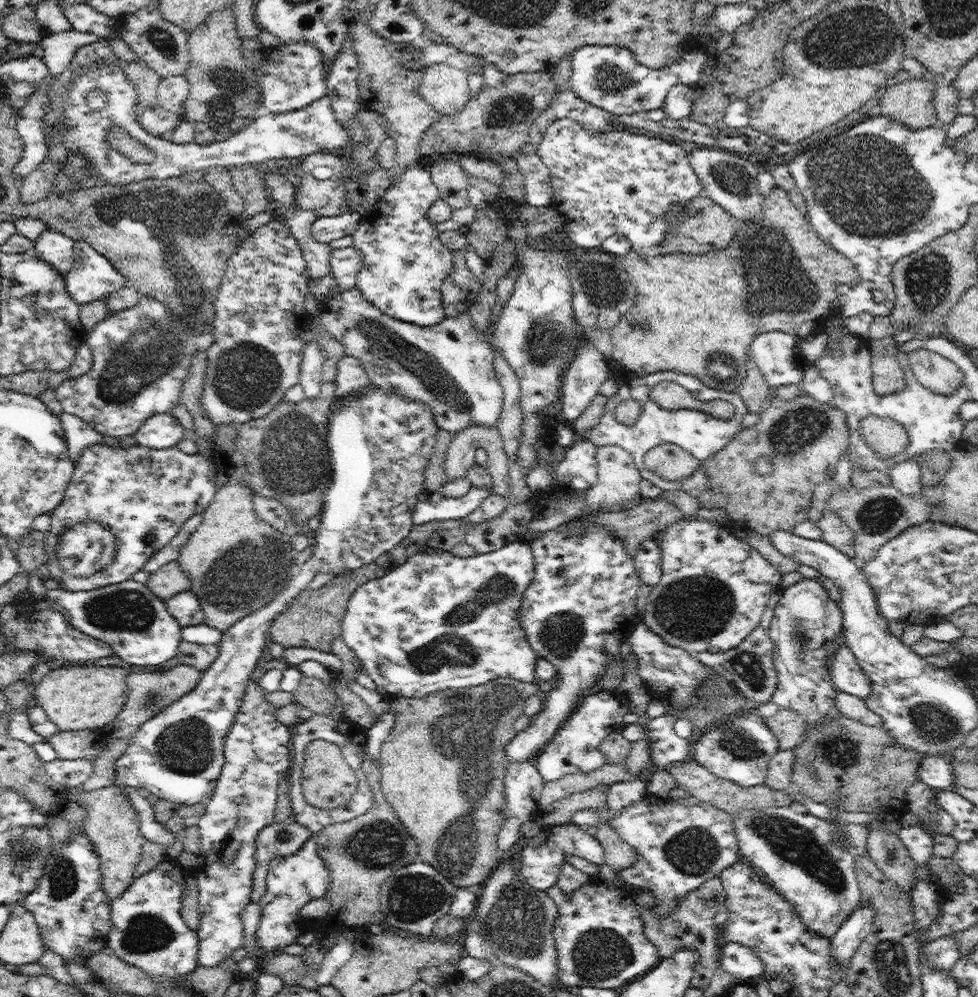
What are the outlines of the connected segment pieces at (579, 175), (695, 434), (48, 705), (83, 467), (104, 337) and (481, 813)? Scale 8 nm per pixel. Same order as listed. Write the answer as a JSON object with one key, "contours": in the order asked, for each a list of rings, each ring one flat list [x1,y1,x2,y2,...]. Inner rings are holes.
{"contours":[[[562,118,555,120,546,130,542,136,541,143,538,146,538,153,543,163,548,167,552,180,553,199,550,206,554,206,560,214,565,218,565,228,571,242,578,247,584,249,599,250,602,242,613,234,620,233,631,242,632,248,652,248,652,246,660,246,664,237,667,235,667,210,673,205,683,206,700,194,703,194,703,184,700,182,698,175,694,172,692,165,689,163,688,150,682,150,684,146,666,142,666,140,658,140,658,138,646,138,640,134,630,134,630,132,618,132,616,129,606,130,605,132,597,132,597,130,588,130,582,124,578,124,571,118]],[[664,371,632,379,630,382,622,381,618,391,607,398,604,414,600,417,600,422,584,433,584,440,590,440,597,448,600,446,614,445,626,449,633,456,641,477,644,480,651,480,654,479,654,477,648,473,647,468,643,464,643,456,649,450,656,448,656,446,662,443,673,443,687,450,694,458,702,462,724,449,738,433,744,430,742,428,742,416,746,413,747,406,744,404,738,392,716,390,715,388,710,388,702,384,702,382,692,376,676,373,675,371],[664,381,674,382,680,384,682,387,686,387,697,400,706,402,715,399,728,400,728,402,734,405,734,416,730,420,722,420,721,418,716,418,700,410,666,410,658,406,649,395,650,389,653,386],[627,398,633,398,641,402,642,405,640,416,632,426,626,426,627,424,618,422,615,415,618,404,624,402]],[[69,664,52,669,36,686,31,686,33,703,40,705,58,731,80,731,108,727,125,707,129,695,127,676,132,672,118,666]],[[94,444,81,453,62,502,49,513,52,525,45,536,44,546,48,562,44,566,46,575,72,592,131,580,156,551,178,534,191,516,204,512,217,491,218,470,214,457,182,452,178,447,156,449,138,444,130,448]],[[143,294,139,302,116,313,110,313,100,323,96,324,87,334,86,343,91,348,93,366,89,372,76,379,64,381,55,388,57,399,61,402,64,412,79,416,84,422,92,424,92,429,104,435,122,440,135,435,143,426,144,421,152,415,170,413,173,404,180,401,182,385,188,378,188,370,192,366,194,356,198,351,206,352,214,344,214,326,186,324,188,321,174,316,168,307,162,305,156,298]],[[496,678,472,688,446,689,445,691,437,690,424,698,408,698,381,691,383,699,389,702,387,712,394,712,396,714,396,723,394,723,393,729,380,748,379,763,381,764,380,784,382,795,390,806,394,808,401,824,412,834,412,839,416,840,419,859,434,867,440,874,443,874,452,884,455,884,459,888,474,887,478,890,488,880,491,872,496,869,502,861,502,854,498,848,497,837,502,826,506,824,504,780,510,762,505,755,505,748,517,735,514,723,516,719,524,713,526,699,530,698,530,696,534,696,534,694,538,692,538,686,536,686,536,684,521,684,520,682,521,680,518,679]]]}

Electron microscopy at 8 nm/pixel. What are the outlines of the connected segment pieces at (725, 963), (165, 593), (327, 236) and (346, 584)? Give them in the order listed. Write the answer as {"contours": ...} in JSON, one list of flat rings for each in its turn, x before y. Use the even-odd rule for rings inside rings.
{"contours":[[[726,942,722,948,719,964,728,974,742,979,762,977,764,967,762,961,751,948,737,942]],[[173,560,152,572,146,585,158,598,167,601,175,594,190,590,191,583,188,573,184,573,179,562]],[[350,210,335,217,318,217,311,228,312,236,323,246,342,236,350,236,357,227,361,215]],[[372,562,357,568,347,570,340,575,334,576,330,582,322,588,303,590,290,604,273,620,269,628,269,642,277,642,286,647,310,647,322,652,331,652,331,642,342,634,342,621,349,606,349,598,353,592,362,584,375,580,386,574,387,571,379,564]]]}

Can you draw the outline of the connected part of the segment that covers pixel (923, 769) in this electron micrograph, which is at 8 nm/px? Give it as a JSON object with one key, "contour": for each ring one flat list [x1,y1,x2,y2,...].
{"contour":[[925,755,919,762,916,774,922,783,939,791,953,789,955,777,952,774,952,770,949,757]]}

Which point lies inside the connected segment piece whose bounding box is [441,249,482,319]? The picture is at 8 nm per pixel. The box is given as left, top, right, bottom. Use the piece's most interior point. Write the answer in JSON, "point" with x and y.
{"point":[460,290]}

